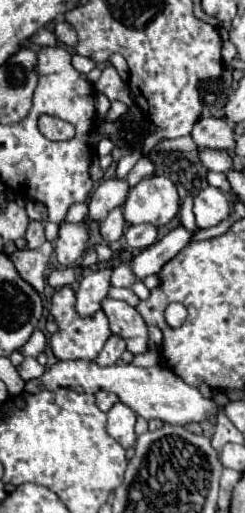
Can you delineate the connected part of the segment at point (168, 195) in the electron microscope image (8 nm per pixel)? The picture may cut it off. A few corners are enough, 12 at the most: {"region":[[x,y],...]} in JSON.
{"region":[[150,176],[130,188],[128,224],[166,226],[180,210],[172,180]]}

